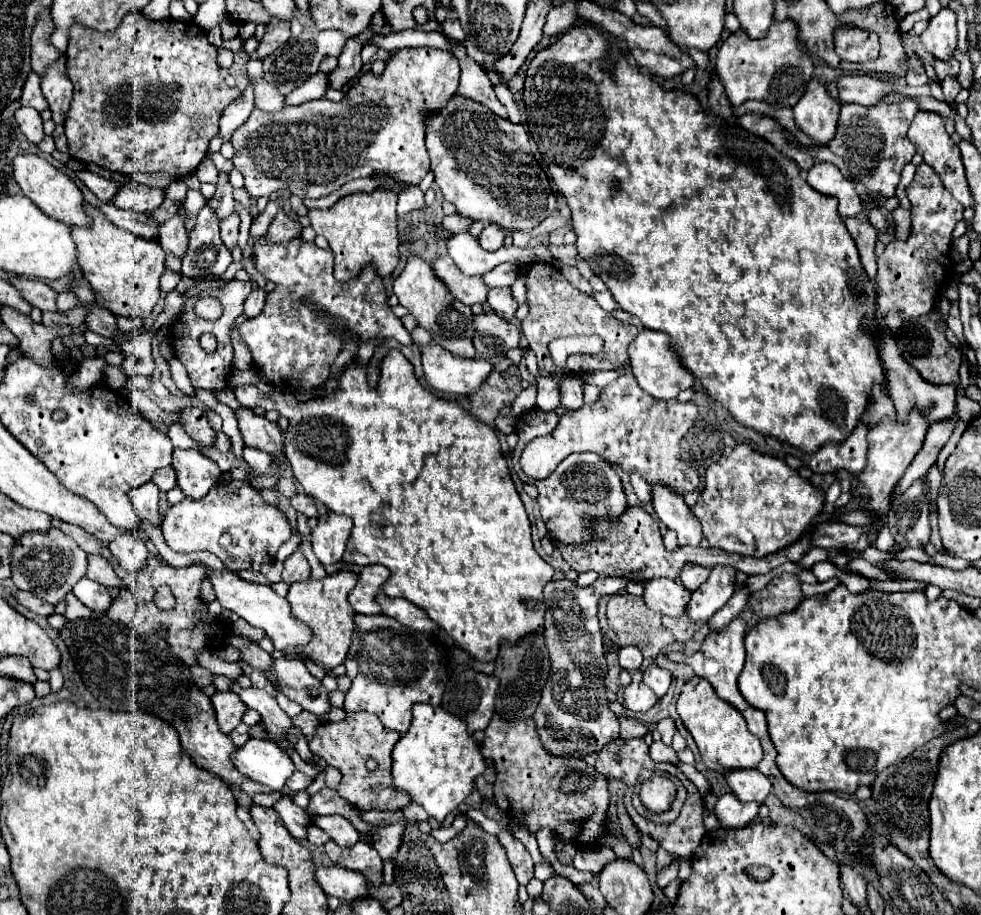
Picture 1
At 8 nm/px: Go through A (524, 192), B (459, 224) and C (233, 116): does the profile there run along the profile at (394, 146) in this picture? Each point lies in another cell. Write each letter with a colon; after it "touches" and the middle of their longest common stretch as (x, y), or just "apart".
A: touches (424, 130)
B: apart
C: touches (241, 123)

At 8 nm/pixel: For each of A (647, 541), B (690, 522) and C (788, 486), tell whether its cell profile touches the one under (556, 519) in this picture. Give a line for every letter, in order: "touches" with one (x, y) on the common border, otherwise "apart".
A: touches (569, 543)
B: apart
C: apart

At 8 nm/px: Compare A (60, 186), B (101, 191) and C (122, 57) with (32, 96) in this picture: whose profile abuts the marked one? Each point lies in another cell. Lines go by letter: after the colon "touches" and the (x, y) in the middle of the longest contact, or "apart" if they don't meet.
A: apart
B: apart
C: apart

